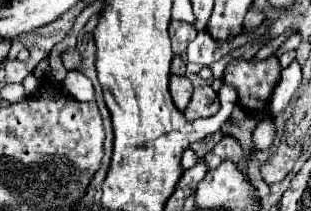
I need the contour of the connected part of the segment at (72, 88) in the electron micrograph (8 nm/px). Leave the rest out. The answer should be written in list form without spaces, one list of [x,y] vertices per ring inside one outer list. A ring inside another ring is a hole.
[[[70,70],[70,72],[68,72],[68,76],[66,76],[66,80],[64,80],[64,92],[66,92],[70,98],[78,100],[78,102],[90,102],[90,100],[94,100],[92,82],[90,82],[84,74],[80,74],[80,72],[76,72],[76,70]]]

